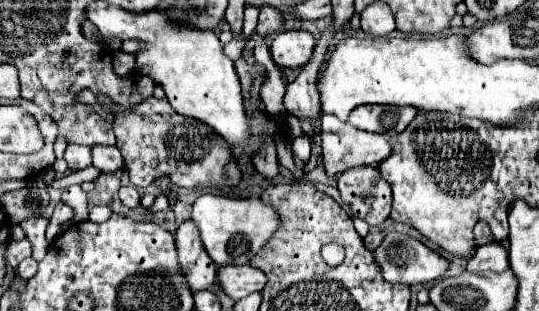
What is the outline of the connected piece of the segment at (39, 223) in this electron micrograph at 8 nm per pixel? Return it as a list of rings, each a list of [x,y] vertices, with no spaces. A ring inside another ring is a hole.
[[[29,217],[19,223],[19,227],[25,231],[25,237],[31,241],[32,257],[41,261],[47,254],[46,229],[49,225],[47,217]]]

